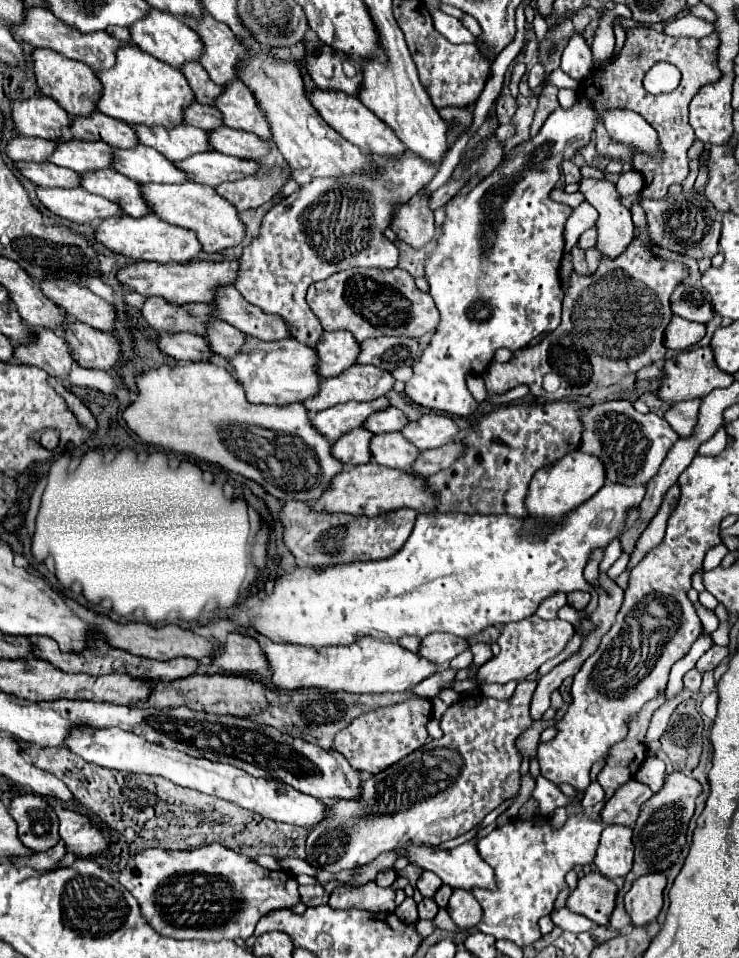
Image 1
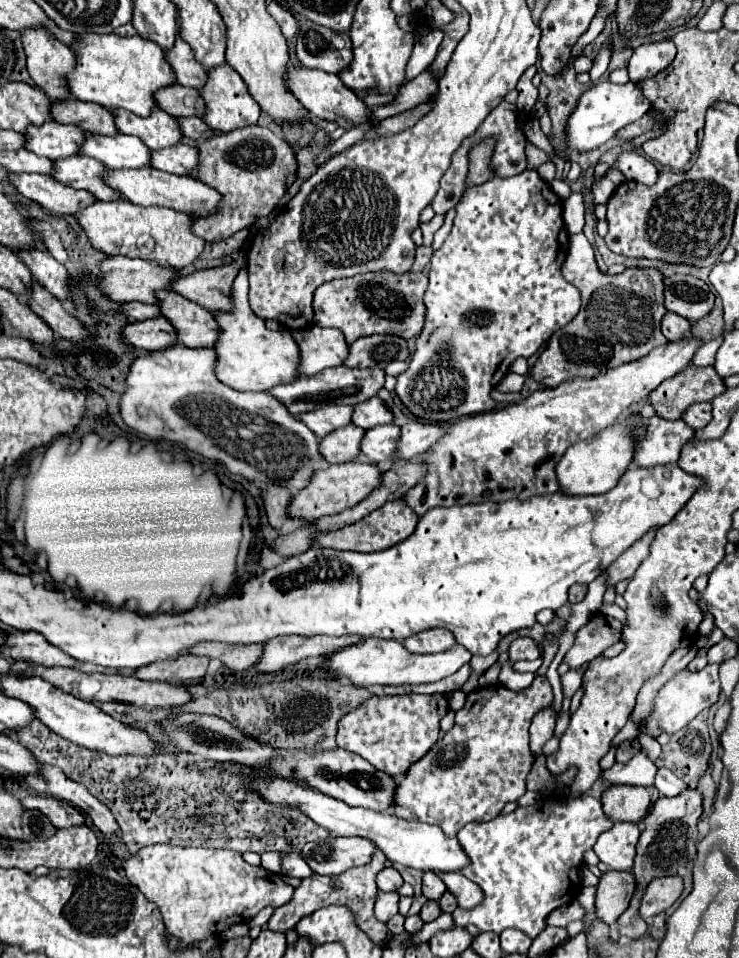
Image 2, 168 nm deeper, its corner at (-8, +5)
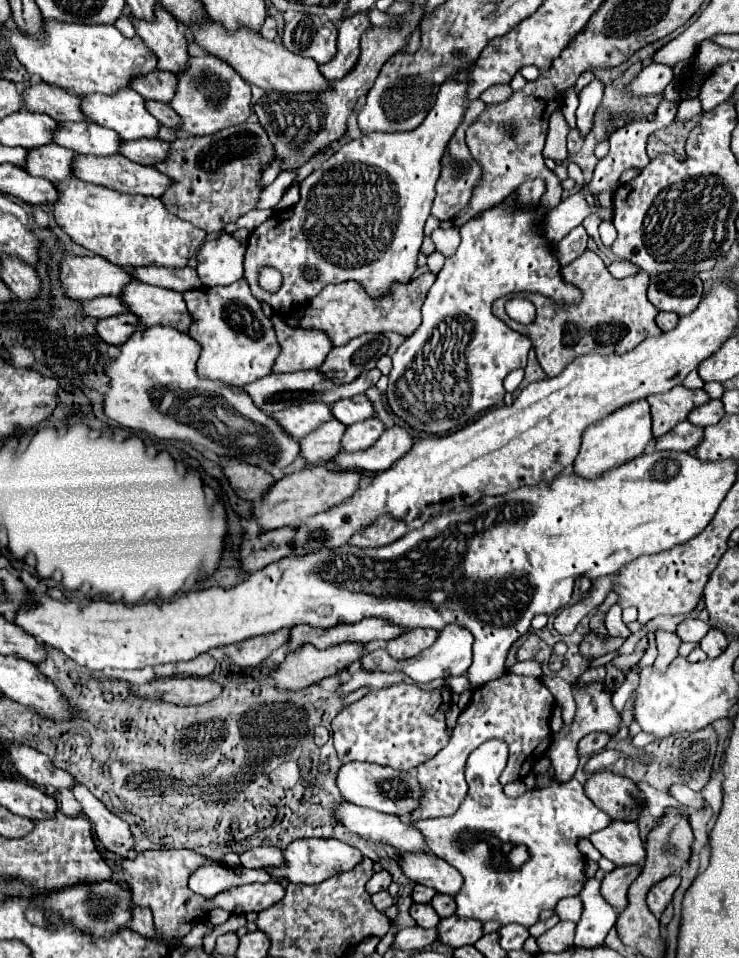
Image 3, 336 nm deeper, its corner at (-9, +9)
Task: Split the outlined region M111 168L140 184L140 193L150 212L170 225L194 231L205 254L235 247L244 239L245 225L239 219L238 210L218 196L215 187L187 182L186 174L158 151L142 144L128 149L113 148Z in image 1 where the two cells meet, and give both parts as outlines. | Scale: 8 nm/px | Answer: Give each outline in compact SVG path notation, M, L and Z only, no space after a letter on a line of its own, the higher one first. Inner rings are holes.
M139 144L128 149L113 148L111 168L118 171L123 177L129 177L138 184L179 184L187 182L186 174L174 167L169 161L152 148Z
M191 182L179 184L140 184L140 193L150 212L177 227L191 229L199 236L205 254L232 248L245 236L245 225L240 221L238 210L224 197L215 193L215 187Z

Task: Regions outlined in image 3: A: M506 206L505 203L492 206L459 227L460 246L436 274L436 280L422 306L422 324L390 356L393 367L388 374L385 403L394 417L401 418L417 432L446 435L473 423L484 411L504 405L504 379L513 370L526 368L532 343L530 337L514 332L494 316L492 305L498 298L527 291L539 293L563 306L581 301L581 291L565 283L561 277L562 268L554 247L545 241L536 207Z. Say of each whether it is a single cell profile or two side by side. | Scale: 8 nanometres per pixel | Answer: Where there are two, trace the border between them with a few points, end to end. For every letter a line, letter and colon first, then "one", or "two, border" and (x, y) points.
A: one

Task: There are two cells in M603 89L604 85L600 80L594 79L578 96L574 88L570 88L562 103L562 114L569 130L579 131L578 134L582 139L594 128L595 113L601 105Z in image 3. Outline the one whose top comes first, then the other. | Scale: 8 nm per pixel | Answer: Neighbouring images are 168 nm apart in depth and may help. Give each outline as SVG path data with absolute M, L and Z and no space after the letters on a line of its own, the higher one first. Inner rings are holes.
M594 79L578 95L578 107L576 111L576 130L582 139L586 138L594 128L595 113L599 109L604 85L598 79Z
M574 88L568 90L568 95L562 103L562 114L568 124L569 130L576 129L576 111L578 107L578 97Z

